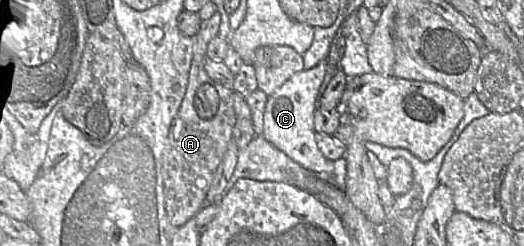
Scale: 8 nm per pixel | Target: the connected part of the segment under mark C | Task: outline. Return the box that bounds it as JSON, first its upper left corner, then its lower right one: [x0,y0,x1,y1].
[262,21,348,190]

